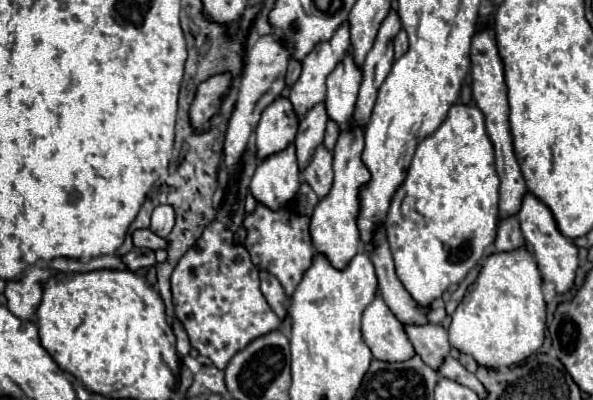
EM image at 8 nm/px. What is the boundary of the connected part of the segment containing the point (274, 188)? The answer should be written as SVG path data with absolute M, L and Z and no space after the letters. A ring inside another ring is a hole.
M292 144L280 154L274 154L258 164L256 174L250 182L250 192L258 204L270 210L280 210L288 202L292 202L294 194L298 192L298 186L300 186L300 170L296 164Z

